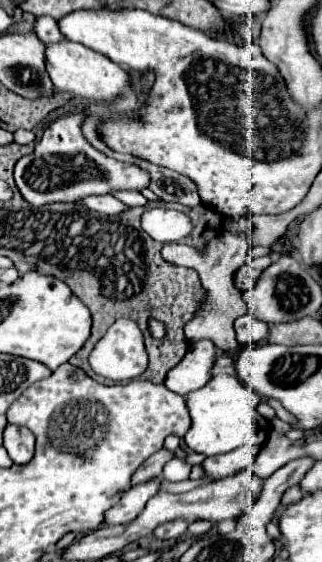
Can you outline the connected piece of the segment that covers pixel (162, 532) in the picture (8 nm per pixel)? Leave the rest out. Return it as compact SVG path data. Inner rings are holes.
M175 520L175 522L167 522L167 524L157 526L153 534L155 534L159 540L175 540L175 538L179 538L185 530L187 530L187 526L183 524L183 520Z

